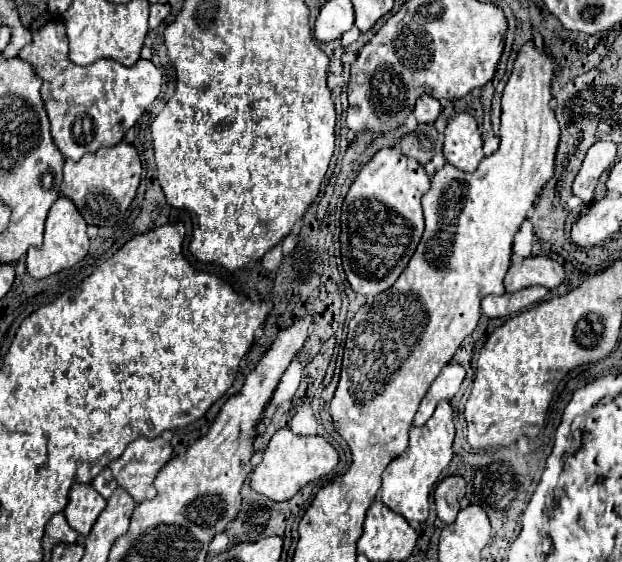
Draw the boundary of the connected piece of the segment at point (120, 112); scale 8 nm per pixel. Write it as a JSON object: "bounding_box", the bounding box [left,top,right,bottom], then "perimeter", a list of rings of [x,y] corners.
{"bounding_box":[18,17,162,161],"perimeter":[[[52,17],[38,29],[32,43],[18,51],[18,57],[30,63],[42,79],[40,93],[50,119],[50,135],[62,155],[74,161],[98,147],[120,143],[162,89],[162,75],[152,61],[140,59],[136,65],[126,67],[112,59],[100,59],[88,67],[76,67],[68,61],[68,37],[60,17]]]}

